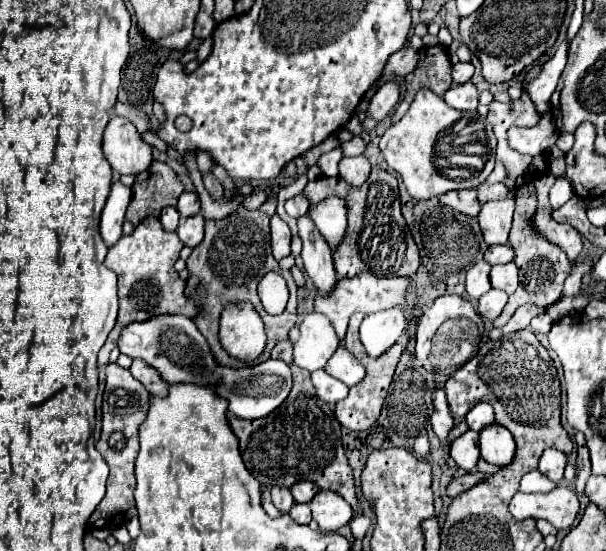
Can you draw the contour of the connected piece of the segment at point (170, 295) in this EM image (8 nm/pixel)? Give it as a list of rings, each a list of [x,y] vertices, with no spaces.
[[[151,216],[143,220],[129,236],[121,236],[121,240],[109,248],[105,266],[111,268],[119,278],[119,316],[115,328],[99,352],[99,366],[109,364],[109,354],[117,346],[119,334],[127,324],[151,320],[151,316],[161,314],[183,314],[187,318],[195,318],[199,314],[199,304],[185,296],[185,282],[173,268],[181,248],[183,244],[179,236],[175,232],[165,232],[161,222]]]

